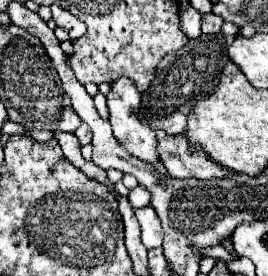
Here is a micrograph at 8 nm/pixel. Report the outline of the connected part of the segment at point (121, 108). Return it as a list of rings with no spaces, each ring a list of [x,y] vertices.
[[[119,78],[111,84],[111,90],[107,94],[107,108],[109,108],[109,122],[113,126],[113,134],[115,138],[125,146],[125,150],[129,150],[133,156],[139,156],[141,160],[153,164],[153,168],[161,174],[161,176],[167,176],[163,164],[159,162],[159,156],[157,156],[157,150],[155,150],[155,130],[147,128],[137,112],[139,112],[139,104],[141,104],[141,94],[139,90],[135,88],[133,80],[127,80],[127,78]]]

